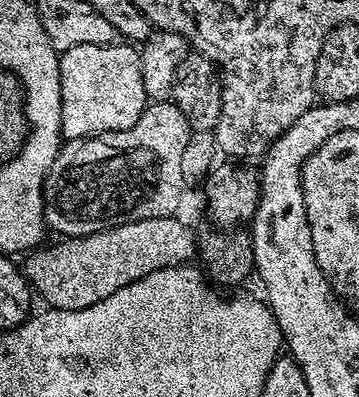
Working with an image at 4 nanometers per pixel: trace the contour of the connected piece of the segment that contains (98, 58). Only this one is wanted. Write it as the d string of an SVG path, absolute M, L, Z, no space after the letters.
M116 42L105 46L86 44L65 50L59 56L59 98L59 131L64 141L80 140L83 136L116 132L133 126L149 103L141 82L138 51L127 42Z

